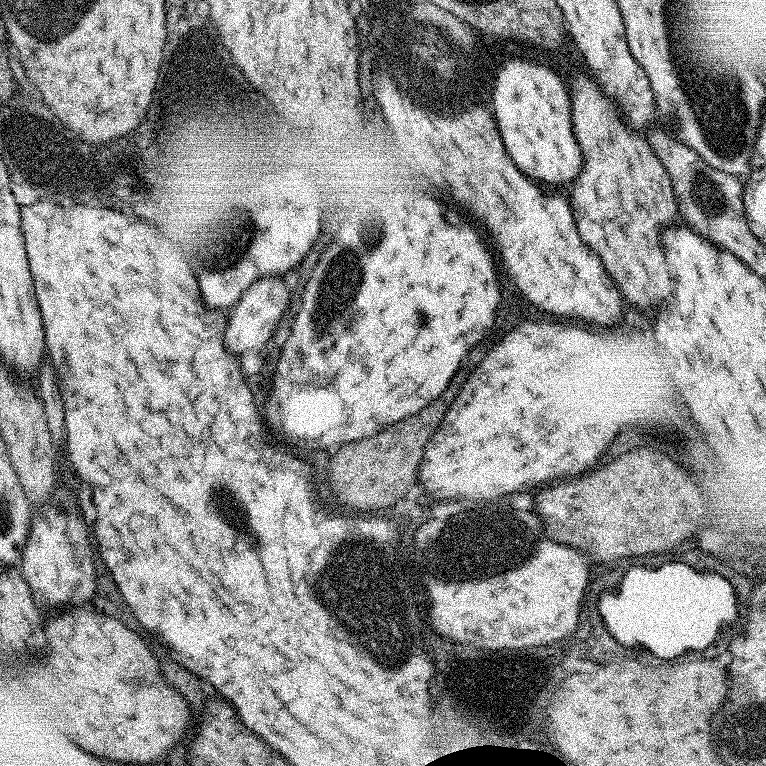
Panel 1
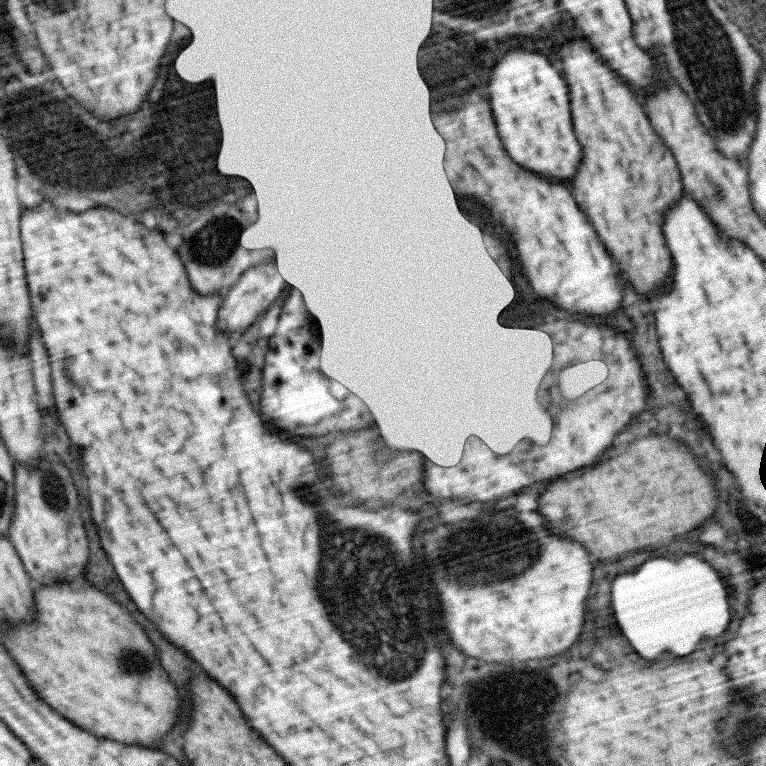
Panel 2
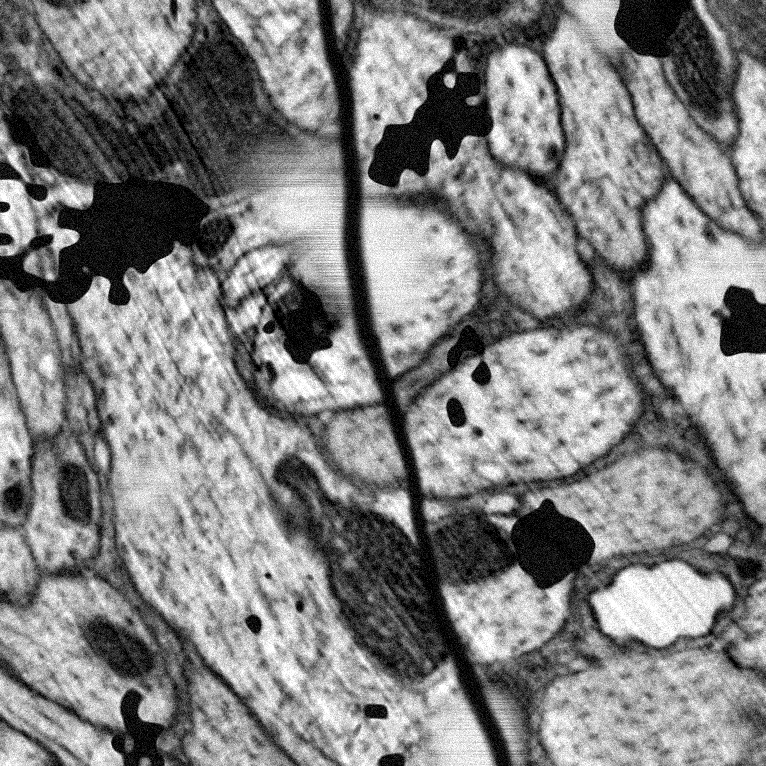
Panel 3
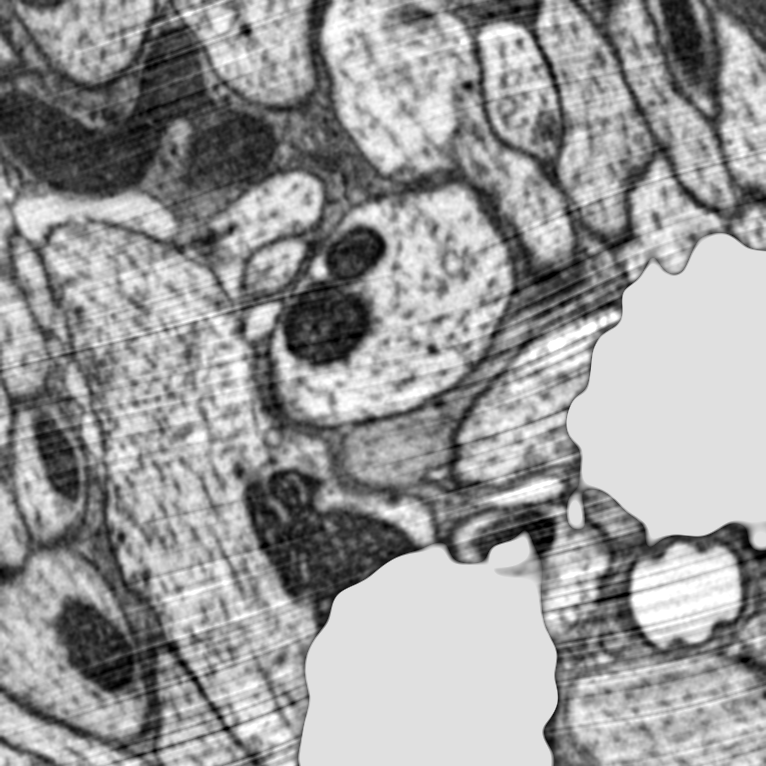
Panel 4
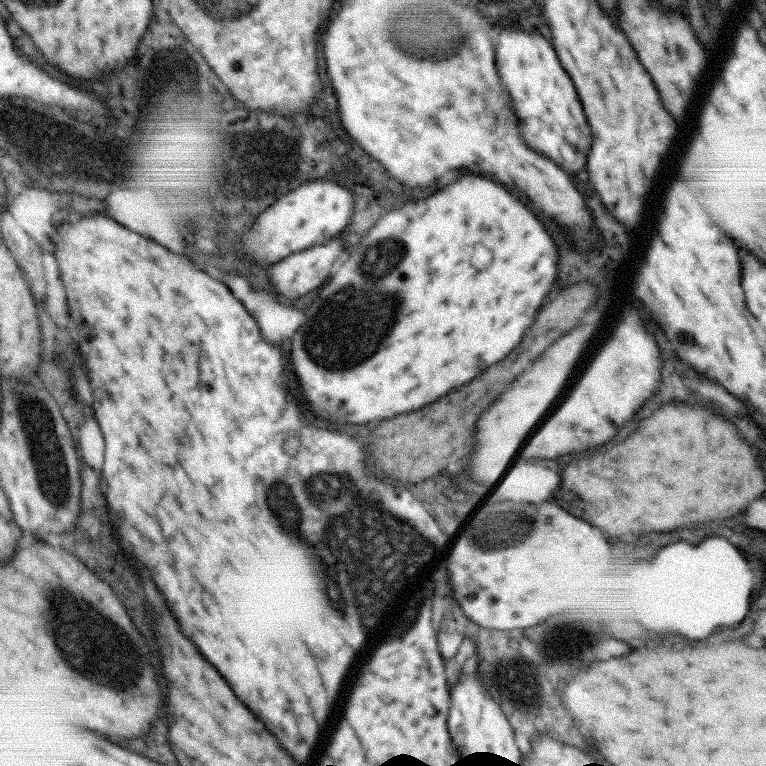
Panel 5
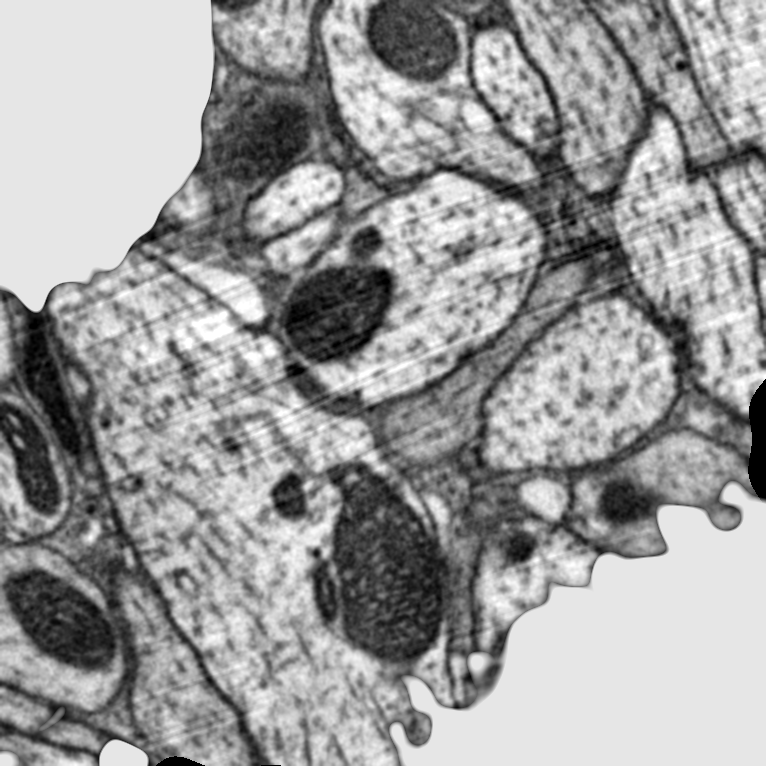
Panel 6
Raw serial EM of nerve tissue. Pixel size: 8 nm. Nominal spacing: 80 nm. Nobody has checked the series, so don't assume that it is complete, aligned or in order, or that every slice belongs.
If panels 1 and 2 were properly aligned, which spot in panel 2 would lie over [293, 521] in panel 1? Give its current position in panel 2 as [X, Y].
[286, 518]

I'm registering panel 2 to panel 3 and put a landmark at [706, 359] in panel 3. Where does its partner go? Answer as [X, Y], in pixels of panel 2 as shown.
[713, 348]

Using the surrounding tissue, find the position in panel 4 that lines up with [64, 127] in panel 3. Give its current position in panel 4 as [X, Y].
[50, 136]

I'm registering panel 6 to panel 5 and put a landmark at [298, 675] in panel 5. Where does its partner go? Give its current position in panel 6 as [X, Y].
[275, 662]

